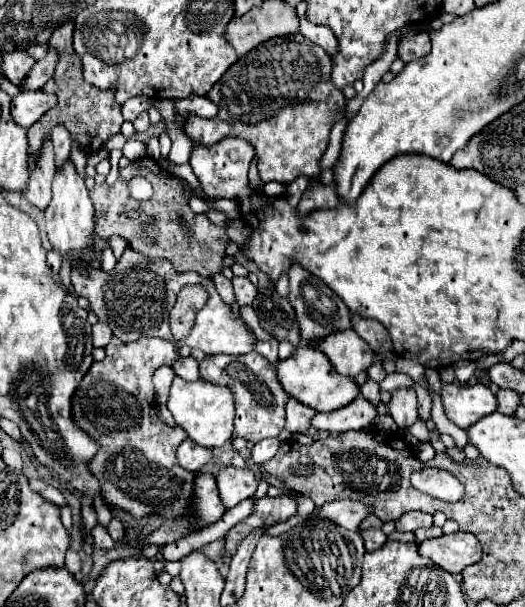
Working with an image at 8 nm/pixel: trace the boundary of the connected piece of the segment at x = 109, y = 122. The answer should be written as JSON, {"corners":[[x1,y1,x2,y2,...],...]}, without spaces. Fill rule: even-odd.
{"corners":[[67,21,67,37,57,31,51,35,51,39,47,43,49,47,53,47,59,53,59,57,67,57,67,61,57,61,57,67,55,67,51,81,47,81,47,85,43,85,43,89,41,89,45,93,55,93,59,103,51,111,47,111,33,127,29,127,29,133,27,133,27,137,29,137,29,163,33,163,39,147,41,147,43,137,47,137,51,133,53,125,57,125,57,123,61,123,69,129,71,137,75,141,79,141,81,149,85,153,95,153,103,147,107,137,119,133,119,127,125,121,121,115,121,105,115,101,115,89,95,89,95,85,85,83,85,79,81,75,79,57,73,53,73,47,71,47,71,37,73,37,73,23]]}

